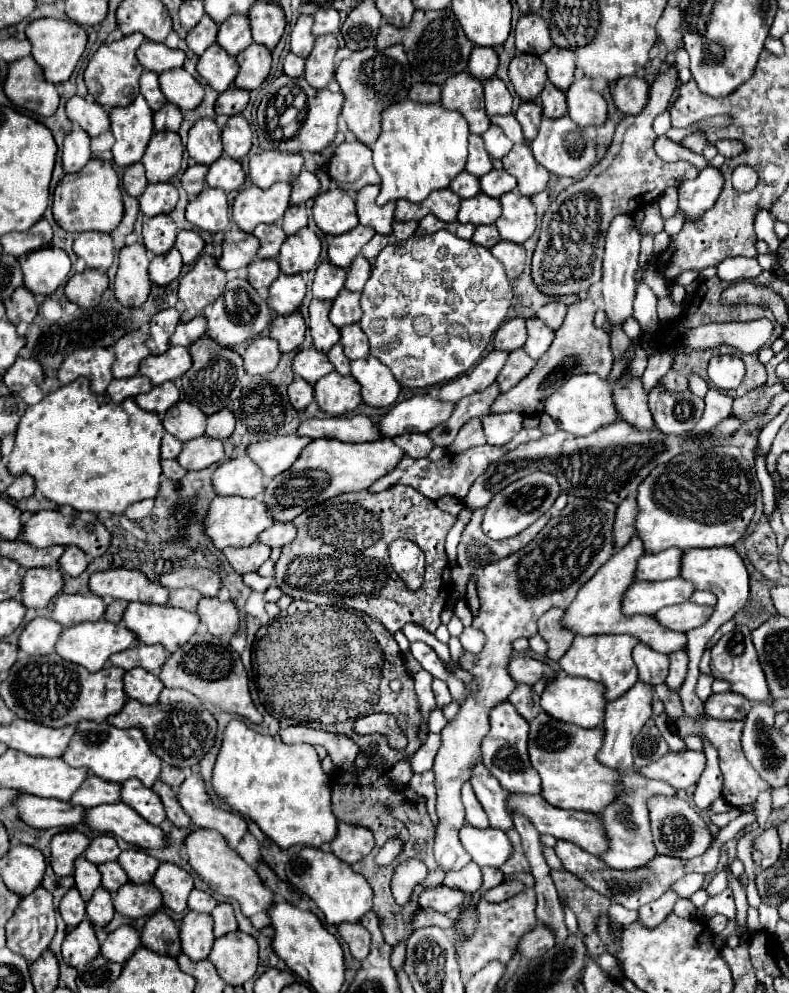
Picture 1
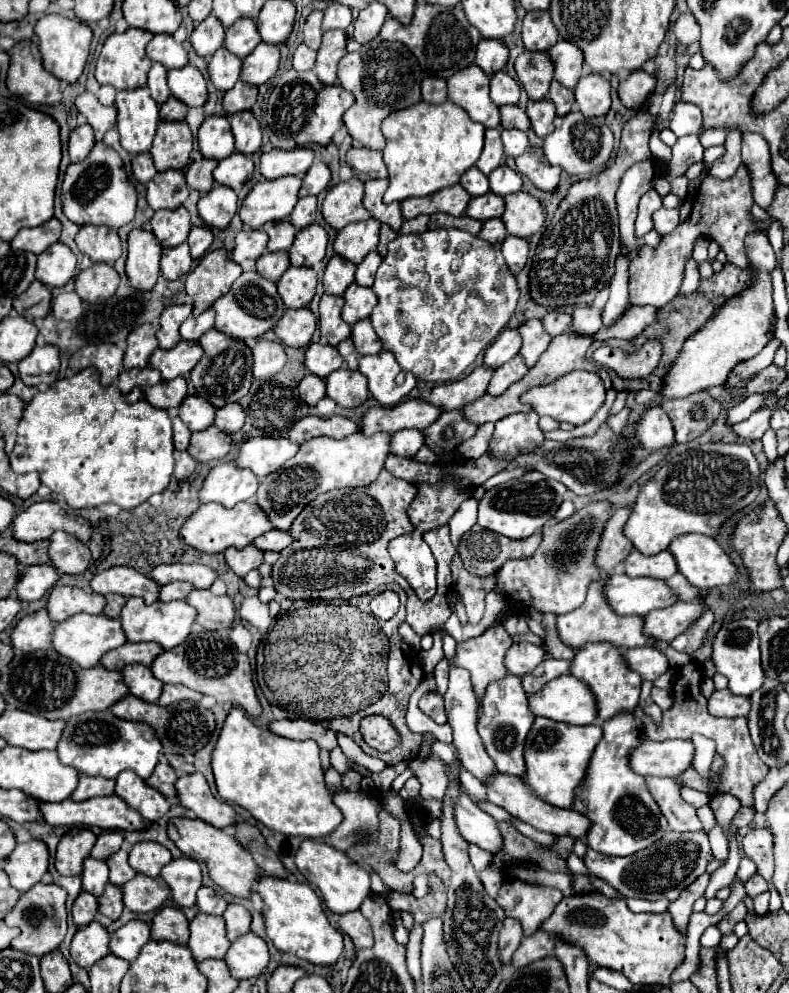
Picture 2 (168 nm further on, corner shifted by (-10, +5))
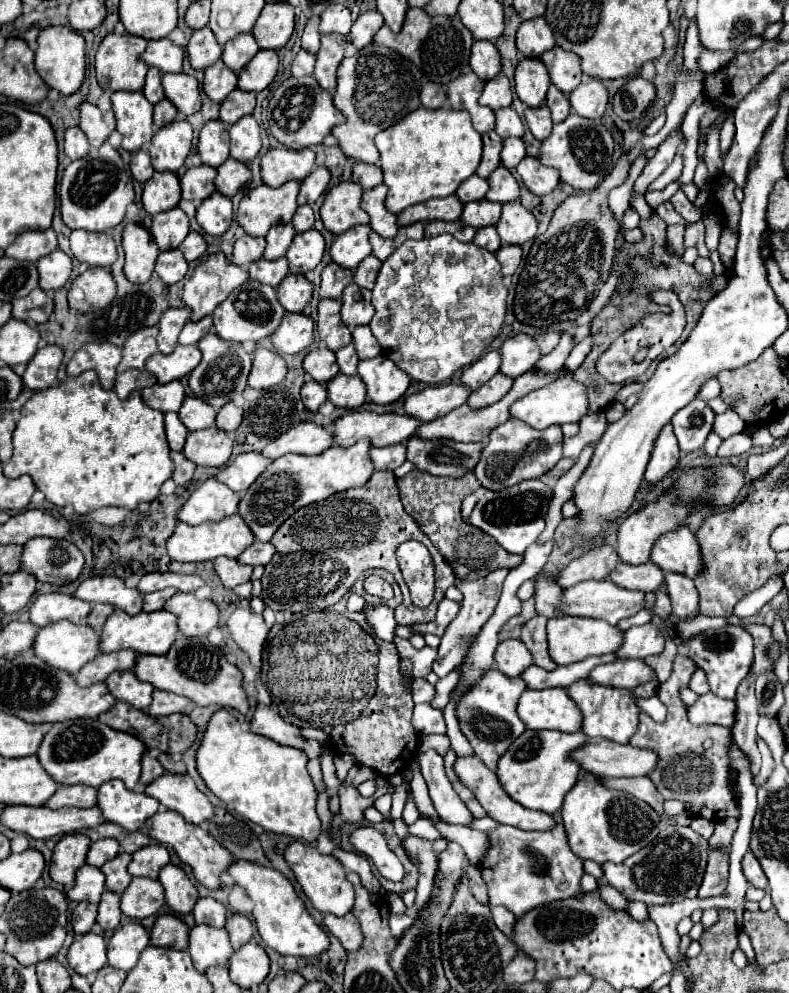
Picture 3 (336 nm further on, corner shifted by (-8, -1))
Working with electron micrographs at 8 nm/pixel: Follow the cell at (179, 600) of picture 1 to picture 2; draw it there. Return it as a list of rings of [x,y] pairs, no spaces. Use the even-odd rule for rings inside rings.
[[[171,582],[167,586],[161,586],[161,602],[185,600],[191,590],[193,590],[191,582]]]

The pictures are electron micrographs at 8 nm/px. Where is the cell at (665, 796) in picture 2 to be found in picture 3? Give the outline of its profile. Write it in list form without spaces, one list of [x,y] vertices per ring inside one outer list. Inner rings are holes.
[[[639,776],[639,778],[603,778],[601,784],[607,788],[629,792],[629,794],[637,796],[639,800],[647,802],[655,812],[663,814],[663,796],[659,796],[659,792],[655,792],[655,784],[651,784],[651,780],[645,776]]]

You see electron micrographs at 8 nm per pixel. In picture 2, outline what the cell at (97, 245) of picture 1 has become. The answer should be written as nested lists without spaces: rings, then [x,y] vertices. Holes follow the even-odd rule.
[[[81,226],[75,242],[77,248],[93,262],[113,264],[121,256],[121,242],[117,230],[109,226]]]

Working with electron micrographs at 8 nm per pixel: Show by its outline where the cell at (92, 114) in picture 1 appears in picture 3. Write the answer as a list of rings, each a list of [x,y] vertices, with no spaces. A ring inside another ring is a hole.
[[[85,102],[81,106],[79,128],[87,134],[89,144],[99,148],[107,140],[107,136],[115,130],[115,116],[113,112],[101,112],[97,106]]]

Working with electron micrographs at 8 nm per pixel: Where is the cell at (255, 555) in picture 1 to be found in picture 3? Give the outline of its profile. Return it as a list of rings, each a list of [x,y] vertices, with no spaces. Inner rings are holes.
[[[221,556],[221,558],[215,560],[215,572],[217,572],[217,576],[221,578],[223,586],[229,588],[229,590],[233,590],[235,586],[239,586],[239,584],[243,584],[243,582],[249,582],[251,570],[253,570],[253,568],[247,568],[247,566],[239,564],[239,562],[233,560],[233,558],[223,558],[223,556]]]

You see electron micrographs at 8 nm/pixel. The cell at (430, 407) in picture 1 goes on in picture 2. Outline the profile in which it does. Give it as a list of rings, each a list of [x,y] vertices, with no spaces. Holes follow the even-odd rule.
[[[405,400],[397,406],[373,406],[365,412],[361,422],[361,432],[365,436],[373,436],[375,432],[395,434],[397,430],[429,428],[441,414],[439,406],[419,400]]]

